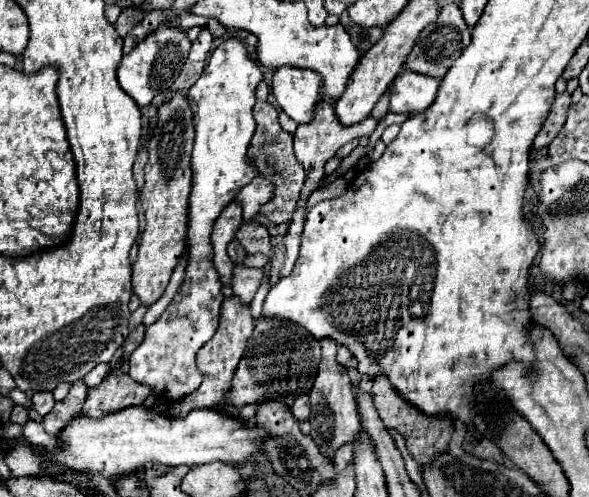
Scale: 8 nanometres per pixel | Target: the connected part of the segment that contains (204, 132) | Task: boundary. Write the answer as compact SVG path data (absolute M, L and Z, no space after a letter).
M229 39L213 51L199 81L187 93L187 101L193 111L195 145L191 155L193 189L189 195L187 215L185 279L163 315L147 327L143 343L129 355L131 379L151 387L151 391L157 393L157 399L165 399L169 403L187 397L201 385L203 375L195 365L195 355L199 347L215 335L219 325L221 303L225 297L221 295L223 285L213 265L211 231L221 211L235 201L237 193L257 175L255 165L247 157L247 149L257 127L253 119L253 105L255 89L261 79L261 67L249 57L245 45L239 39Z

